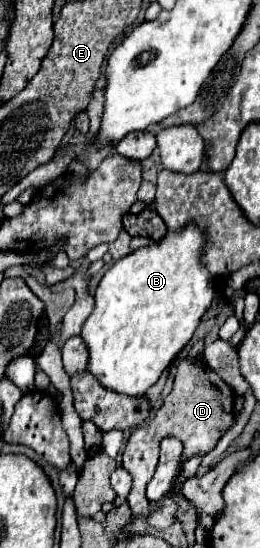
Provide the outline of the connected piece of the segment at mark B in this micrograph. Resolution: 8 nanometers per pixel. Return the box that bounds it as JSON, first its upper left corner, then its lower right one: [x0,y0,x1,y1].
[82,224,214,396]

